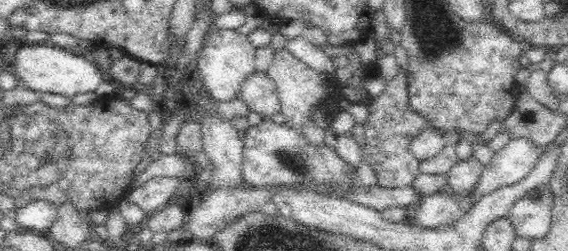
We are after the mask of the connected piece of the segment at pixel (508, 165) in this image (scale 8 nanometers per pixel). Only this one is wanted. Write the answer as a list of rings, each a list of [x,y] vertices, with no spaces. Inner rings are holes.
[[[513,137],[497,153],[494,152],[490,162],[483,166],[481,174],[476,184],[474,184],[474,188],[468,194],[457,194],[450,187],[445,187],[442,190],[438,190],[438,192],[432,193],[442,193],[442,195],[452,197],[456,201],[456,205],[466,212],[470,210],[470,207],[480,202],[483,196],[488,196],[503,186],[512,186],[513,184],[519,183],[523,178],[526,178],[528,173],[534,168],[542,149],[542,147],[532,142],[530,138]]]

